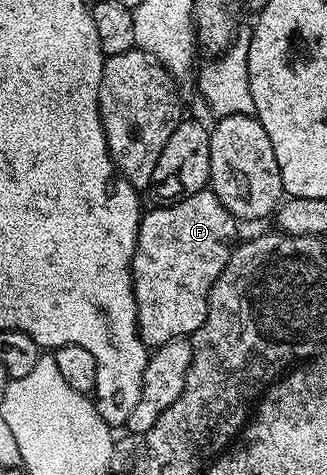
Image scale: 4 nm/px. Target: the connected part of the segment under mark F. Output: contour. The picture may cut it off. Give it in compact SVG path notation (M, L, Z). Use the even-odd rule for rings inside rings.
M205 190L185 200L156 206L153 212L145 211L140 218L136 252L132 256L132 278L136 294L136 325L145 345L159 346L171 340L191 337L192 333L206 322L208 295L226 262L232 256L232 249L238 243L236 217L218 202L216 195Z

